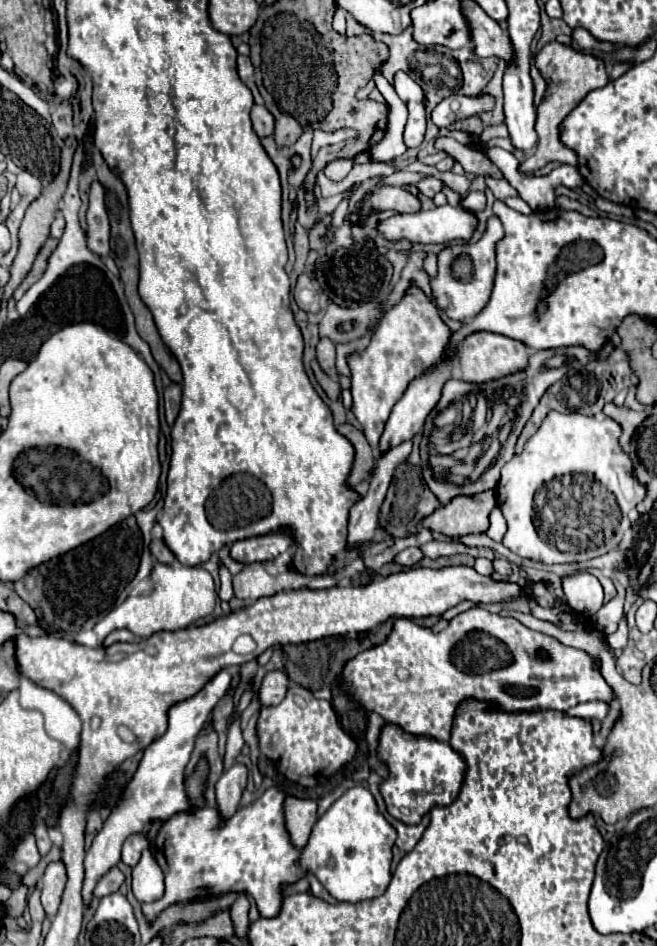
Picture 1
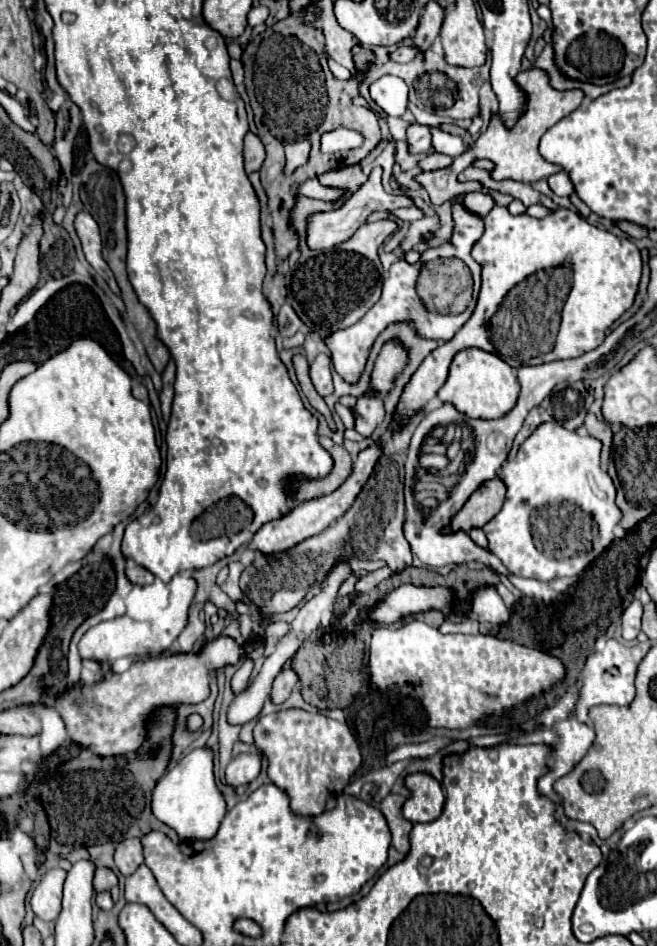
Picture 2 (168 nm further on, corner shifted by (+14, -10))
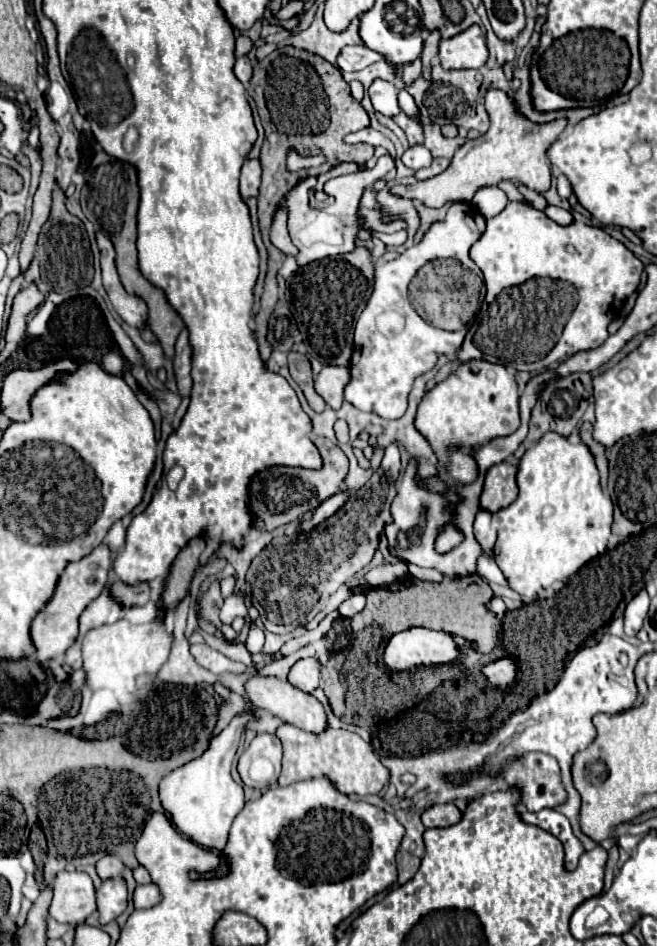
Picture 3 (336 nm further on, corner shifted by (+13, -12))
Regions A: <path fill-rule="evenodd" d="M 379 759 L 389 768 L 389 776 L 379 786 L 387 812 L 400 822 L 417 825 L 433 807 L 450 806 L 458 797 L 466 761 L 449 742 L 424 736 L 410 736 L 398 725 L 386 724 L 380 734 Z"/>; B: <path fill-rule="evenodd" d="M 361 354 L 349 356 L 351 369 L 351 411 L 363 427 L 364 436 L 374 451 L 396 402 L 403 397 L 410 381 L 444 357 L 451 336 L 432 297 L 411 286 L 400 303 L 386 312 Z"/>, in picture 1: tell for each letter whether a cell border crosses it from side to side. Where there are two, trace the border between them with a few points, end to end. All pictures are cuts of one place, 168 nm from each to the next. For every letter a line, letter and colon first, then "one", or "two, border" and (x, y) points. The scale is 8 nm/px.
A: one
B: one

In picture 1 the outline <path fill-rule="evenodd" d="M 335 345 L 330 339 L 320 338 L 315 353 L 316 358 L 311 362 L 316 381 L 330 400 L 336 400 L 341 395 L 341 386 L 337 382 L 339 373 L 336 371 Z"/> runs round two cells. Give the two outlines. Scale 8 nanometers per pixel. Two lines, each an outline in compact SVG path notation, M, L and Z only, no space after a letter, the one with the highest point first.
M320 338L317 345L315 356L320 367L326 375L329 375L332 380L337 380L338 371L336 371L336 344L327 338Z
M317 358L311 362L311 369L314 372L313 374L316 377L316 381L318 381L322 390L324 390L324 393L326 393L325 395L327 395L330 400L338 399L338 397L341 395L340 384L337 382L337 380L332 380L329 375L324 373L323 369L318 363Z

